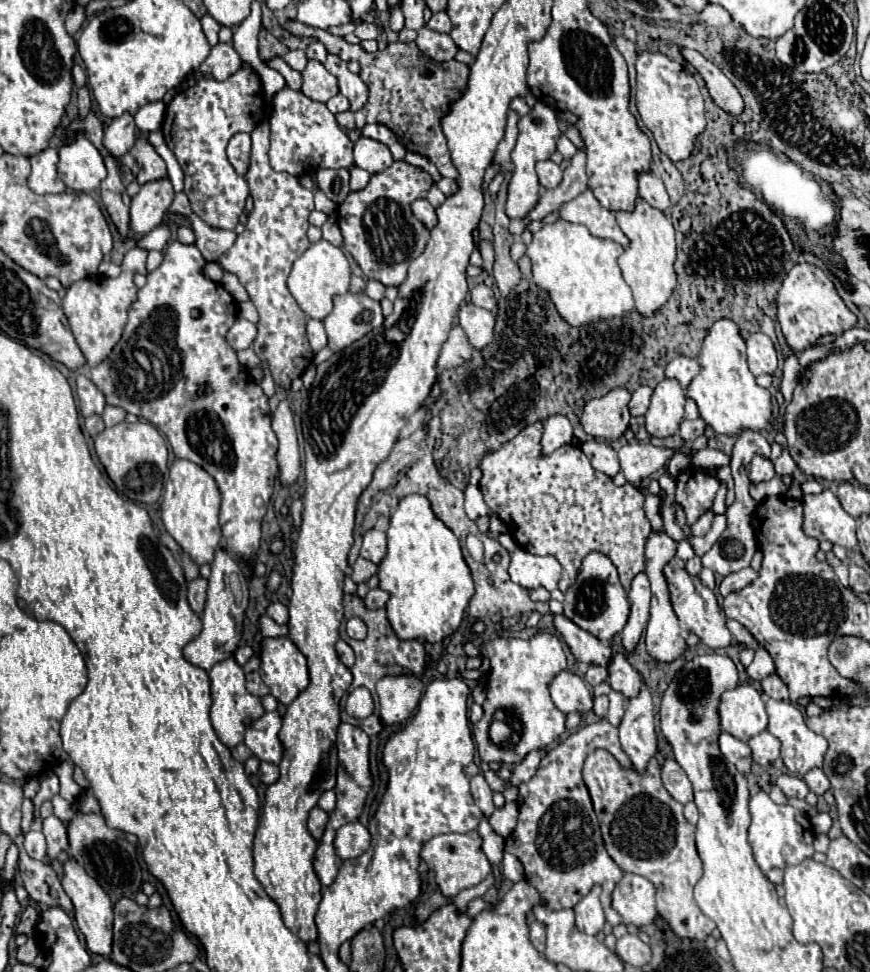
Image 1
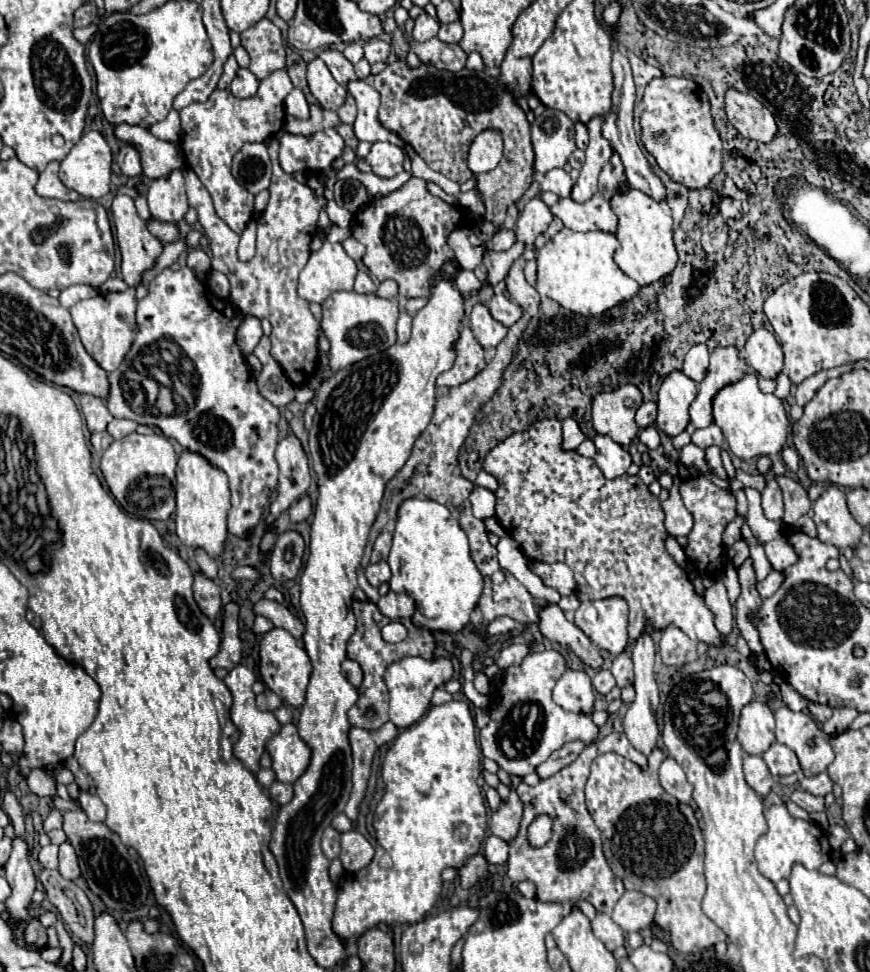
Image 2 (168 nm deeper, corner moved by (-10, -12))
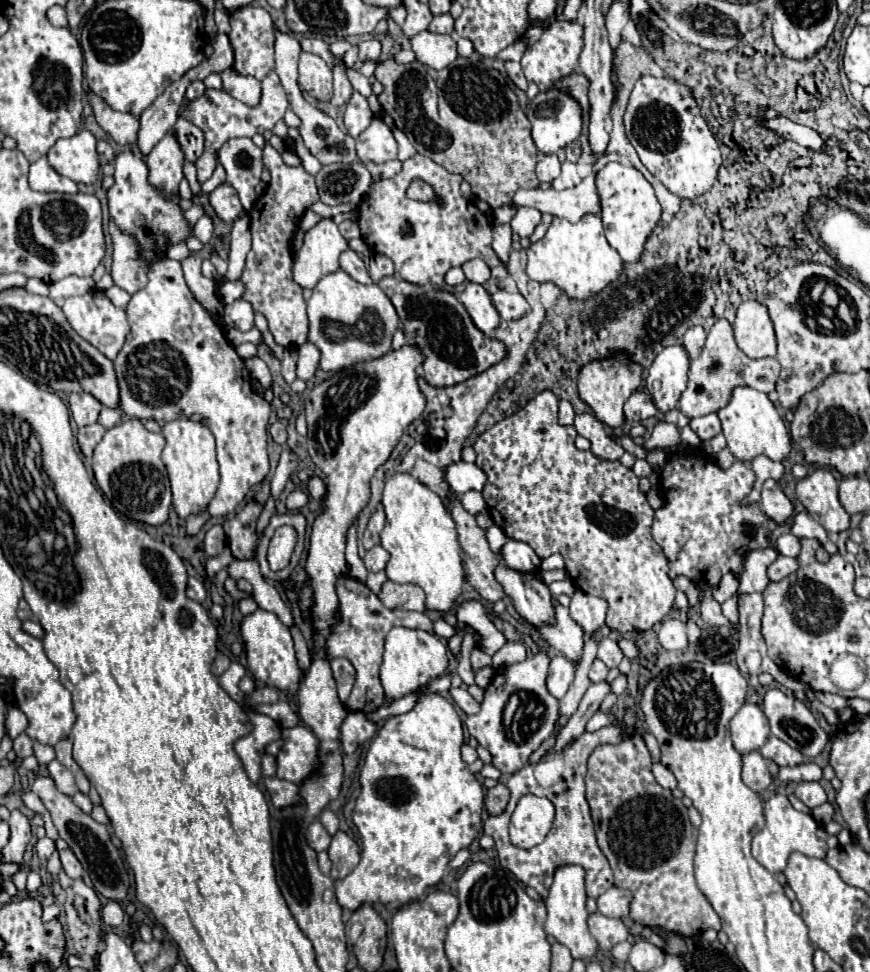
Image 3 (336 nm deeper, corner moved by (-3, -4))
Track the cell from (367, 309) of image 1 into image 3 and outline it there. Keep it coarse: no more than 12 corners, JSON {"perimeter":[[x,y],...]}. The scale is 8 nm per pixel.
{"perimeter":[[342,270],[308,300],[308,340],[336,372],[392,350],[396,308]]}

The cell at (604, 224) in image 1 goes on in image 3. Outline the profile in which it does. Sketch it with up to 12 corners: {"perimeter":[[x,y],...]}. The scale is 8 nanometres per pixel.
{"perimeter":[[600,156],[570,190],[518,190],[514,206],[532,206],[570,222],[600,212],[596,172],[619,161]]}

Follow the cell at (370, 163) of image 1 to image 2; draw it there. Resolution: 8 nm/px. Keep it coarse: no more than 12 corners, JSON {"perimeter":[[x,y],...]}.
{"perimeter":[[375,142],[365,160],[377,176],[403,172],[405,152]]}

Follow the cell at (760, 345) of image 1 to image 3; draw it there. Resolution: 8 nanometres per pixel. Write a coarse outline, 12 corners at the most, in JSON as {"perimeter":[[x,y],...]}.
{"perimeter":[[764,304],[736,312],[734,336],[748,358],[776,356],[774,326]]}

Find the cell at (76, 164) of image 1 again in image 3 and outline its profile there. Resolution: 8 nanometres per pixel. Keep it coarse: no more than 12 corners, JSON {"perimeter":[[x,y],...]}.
{"perimeter":[[90,130],[60,138],[48,162],[76,184],[94,184],[100,172]]}

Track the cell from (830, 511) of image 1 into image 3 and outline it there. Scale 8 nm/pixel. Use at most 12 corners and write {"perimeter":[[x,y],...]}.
{"perimeter":[[816,468],[796,484],[808,514],[828,532],[850,528],[838,480]]}

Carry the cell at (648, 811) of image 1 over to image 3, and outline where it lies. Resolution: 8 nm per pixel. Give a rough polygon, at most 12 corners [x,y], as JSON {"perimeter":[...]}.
{"perimeter":[[640,734],[588,758],[586,800],[630,918],[720,930],[698,830]]}

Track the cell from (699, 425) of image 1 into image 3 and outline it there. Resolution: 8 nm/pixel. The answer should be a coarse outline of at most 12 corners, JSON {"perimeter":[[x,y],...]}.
{"perimeter":[[716,414],[690,420],[690,428],[702,442],[720,434]]}

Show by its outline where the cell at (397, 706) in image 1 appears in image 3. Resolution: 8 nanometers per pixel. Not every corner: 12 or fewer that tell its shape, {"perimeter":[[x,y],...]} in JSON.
{"perimeter":[[392,628],[380,680],[400,700],[448,670],[448,648],[424,630]]}

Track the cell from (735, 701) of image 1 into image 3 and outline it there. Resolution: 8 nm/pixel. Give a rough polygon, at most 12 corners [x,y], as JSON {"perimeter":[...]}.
{"perimeter":[[744,704],[730,720],[740,754],[760,750],[770,736],[760,704]]}

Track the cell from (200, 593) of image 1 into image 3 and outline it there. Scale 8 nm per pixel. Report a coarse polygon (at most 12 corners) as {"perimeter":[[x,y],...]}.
{"perimeter":[[188,578],[188,598],[204,602],[208,596],[200,578]]}

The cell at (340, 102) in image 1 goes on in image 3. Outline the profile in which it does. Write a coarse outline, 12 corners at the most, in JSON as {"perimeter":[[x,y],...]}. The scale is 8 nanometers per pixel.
{"perimeter":[[334,66],[334,96],[330,104],[340,108],[350,100],[352,84],[344,66]]}

